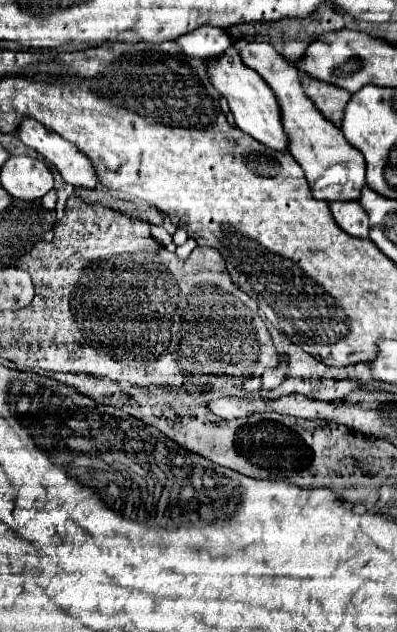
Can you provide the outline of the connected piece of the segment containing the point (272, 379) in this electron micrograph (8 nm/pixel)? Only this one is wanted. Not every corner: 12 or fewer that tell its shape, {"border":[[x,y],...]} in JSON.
{"border":[[279,354],[277,368],[263,372],[265,390],[277,388],[289,376],[289,358]]}

